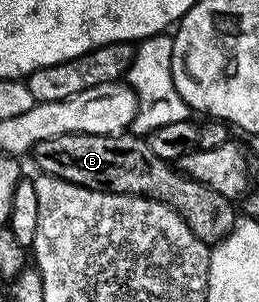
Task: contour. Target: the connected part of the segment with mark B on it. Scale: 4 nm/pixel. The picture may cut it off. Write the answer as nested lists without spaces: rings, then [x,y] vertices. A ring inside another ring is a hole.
[[[133,132],[121,134],[65,134],[52,140],[40,140],[32,151],[34,166],[43,175],[59,178],[72,184],[80,184],[84,188],[103,190],[109,194],[131,194],[141,198],[151,198],[172,207],[192,228],[192,232],[200,241],[213,244],[224,240],[228,232],[232,232],[236,221],[236,206],[233,201],[225,198],[220,192],[210,188],[206,183],[200,183],[178,170],[177,165],[160,160],[152,148],[148,148],[145,137]]]

